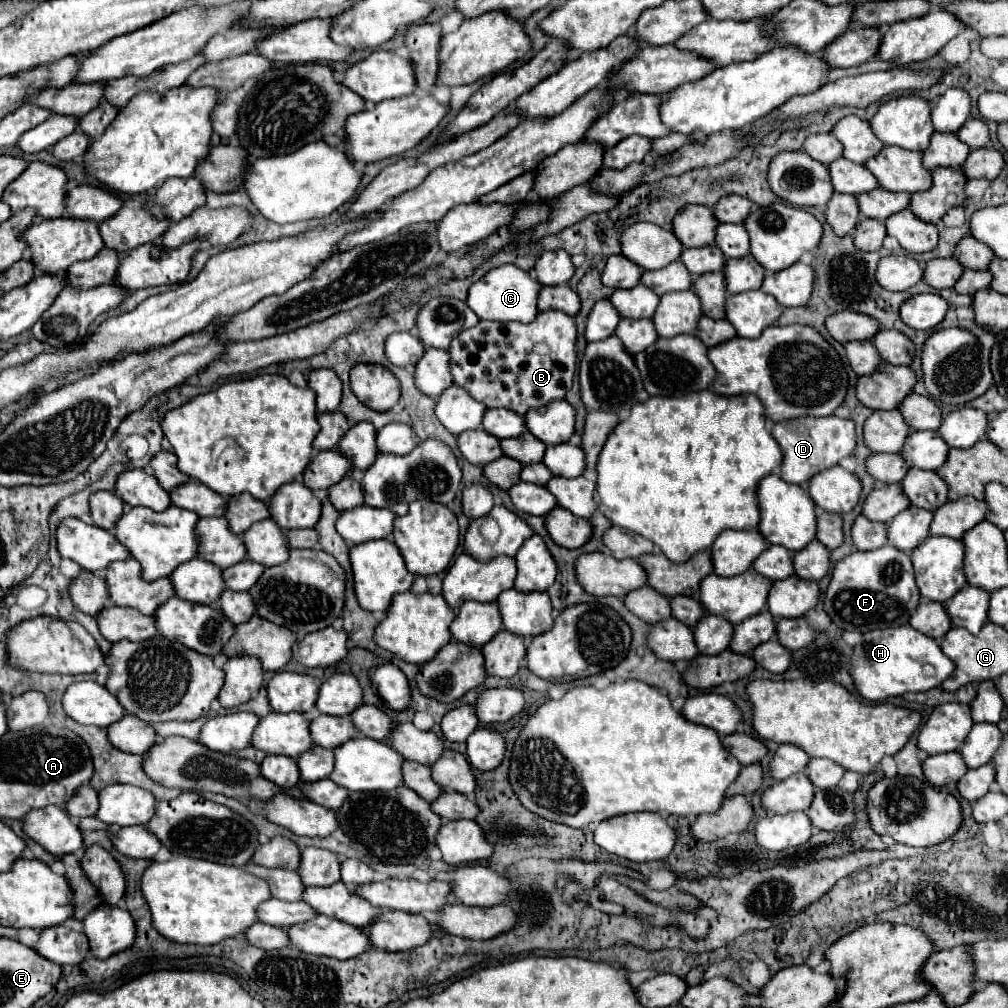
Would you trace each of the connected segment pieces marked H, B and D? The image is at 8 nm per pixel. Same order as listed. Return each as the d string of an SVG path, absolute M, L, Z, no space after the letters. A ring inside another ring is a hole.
M911 626L871 630L853 648L849 658L849 674L857 694L867 702L885 702L893 696L907 692L927 692L937 688L951 672L955 664L943 656L937 640L913 630Z
M559 310L539 312L537 318L529 324L481 320L477 326L467 328L457 338L453 338L449 346L449 368L453 384L465 388L471 398L485 404L487 408L507 408L523 416L529 408L539 408L563 398L571 388L575 374L575 336L577 326L573 318Z
M825 416L825 418L795 418L777 422L771 428L771 436L779 442L783 450L783 462L779 476L789 484L805 486L813 474L835 466L841 458L851 456L855 450L855 424L845 418Z

